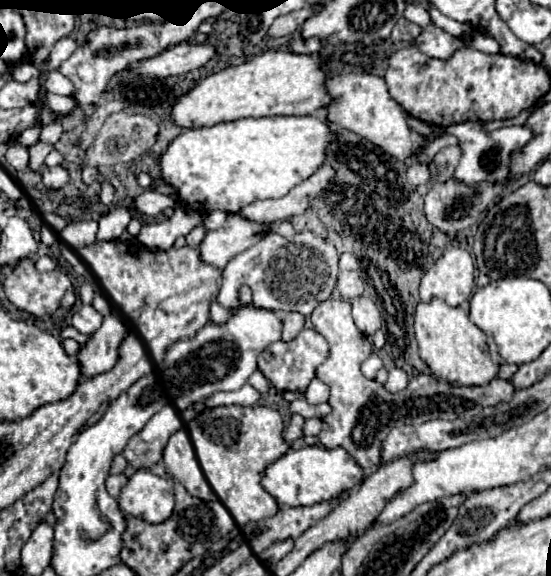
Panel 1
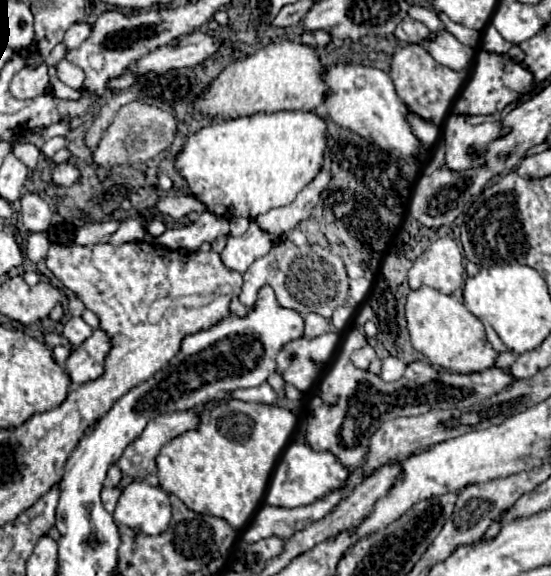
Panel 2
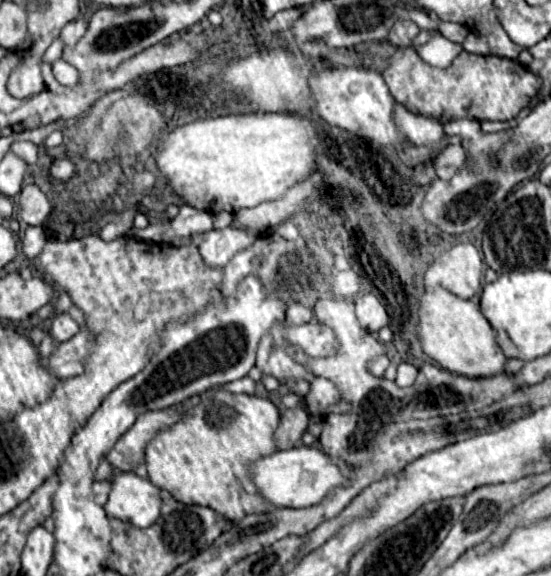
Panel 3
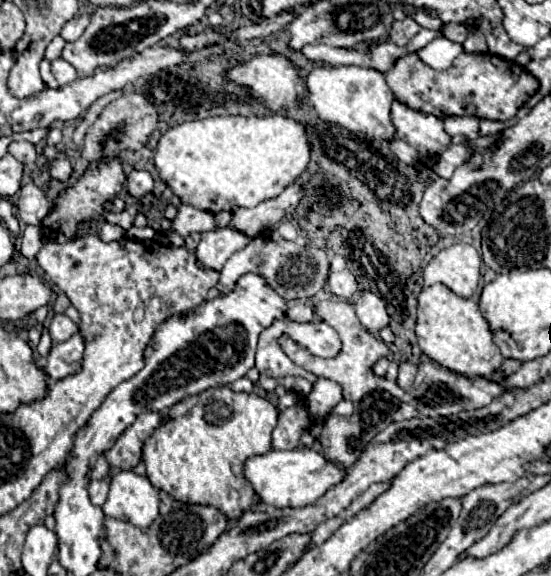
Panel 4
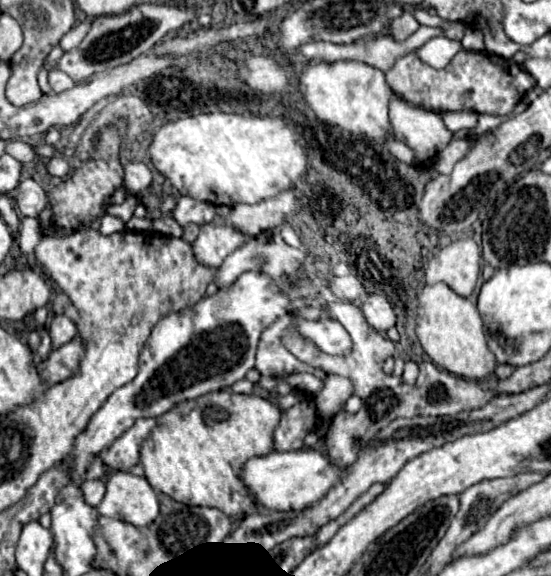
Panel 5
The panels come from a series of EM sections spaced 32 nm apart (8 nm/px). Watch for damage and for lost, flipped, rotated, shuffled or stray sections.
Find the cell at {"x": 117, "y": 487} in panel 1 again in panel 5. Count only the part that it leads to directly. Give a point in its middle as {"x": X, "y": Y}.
{"x": 91, "y": 491}

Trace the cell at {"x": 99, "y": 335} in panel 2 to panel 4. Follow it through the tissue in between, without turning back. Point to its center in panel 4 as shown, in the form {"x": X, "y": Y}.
{"x": 65, "y": 359}

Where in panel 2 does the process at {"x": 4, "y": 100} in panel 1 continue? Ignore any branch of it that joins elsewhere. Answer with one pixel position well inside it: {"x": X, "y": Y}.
{"x": 32, "y": 82}

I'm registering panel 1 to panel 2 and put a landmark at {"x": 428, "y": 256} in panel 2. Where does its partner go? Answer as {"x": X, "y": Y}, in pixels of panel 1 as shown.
{"x": 439, "y": 264}

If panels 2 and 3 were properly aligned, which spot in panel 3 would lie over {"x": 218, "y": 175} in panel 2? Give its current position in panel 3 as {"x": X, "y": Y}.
{"x": 201, "y": 170}

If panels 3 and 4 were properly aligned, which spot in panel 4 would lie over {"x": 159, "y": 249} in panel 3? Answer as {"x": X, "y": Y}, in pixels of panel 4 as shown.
{"x": 159, "y": 249}

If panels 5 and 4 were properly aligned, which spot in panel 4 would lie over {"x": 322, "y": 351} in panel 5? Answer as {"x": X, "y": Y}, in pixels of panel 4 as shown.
{"x": 314, "y": 354}

